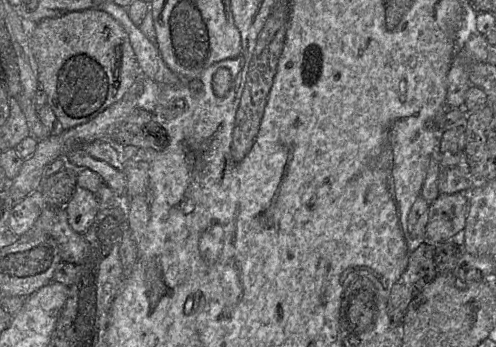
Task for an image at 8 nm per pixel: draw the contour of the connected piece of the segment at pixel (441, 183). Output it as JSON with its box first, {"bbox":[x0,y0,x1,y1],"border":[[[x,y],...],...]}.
{"bbox":[438,151,475,194],"border":[[[465,151],[440,156],[438,189],[440,194],[469,193],[475,186]]]}

